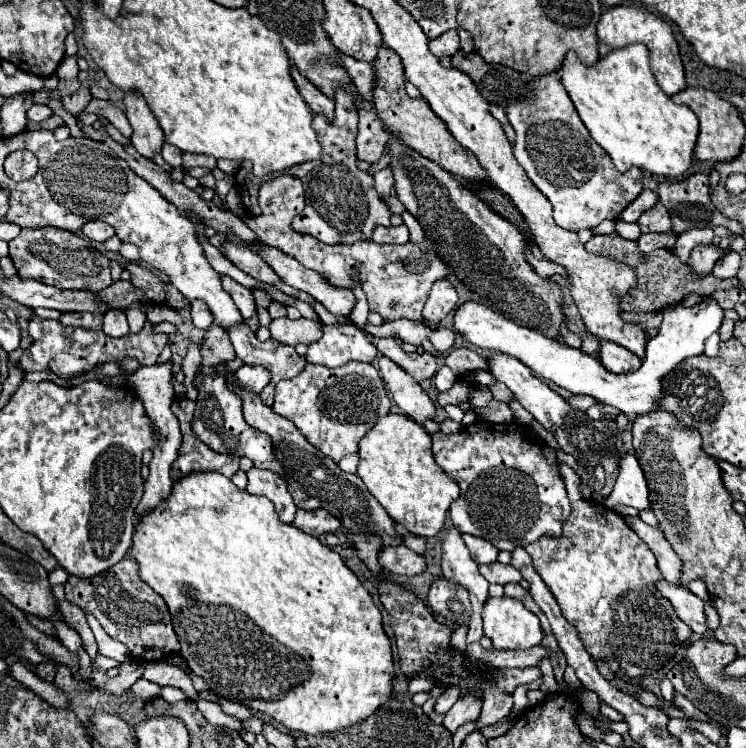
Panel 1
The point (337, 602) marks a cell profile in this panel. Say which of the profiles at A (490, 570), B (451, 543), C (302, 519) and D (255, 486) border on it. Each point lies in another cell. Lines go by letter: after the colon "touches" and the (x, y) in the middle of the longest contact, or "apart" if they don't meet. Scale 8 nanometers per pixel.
A: apart
B: apart
C: touches (305, 531)
D: touches (273, 505)

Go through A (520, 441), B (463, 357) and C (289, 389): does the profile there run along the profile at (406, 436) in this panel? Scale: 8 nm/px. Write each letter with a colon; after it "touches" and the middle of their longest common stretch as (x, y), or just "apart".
A: touches (445, 473)
B: apart
C: touches (369, 429)

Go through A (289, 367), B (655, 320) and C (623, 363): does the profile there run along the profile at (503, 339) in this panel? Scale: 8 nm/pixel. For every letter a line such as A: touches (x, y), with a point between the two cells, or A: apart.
A: apart
B: touches (660, 323)
C: touches (618, 372)

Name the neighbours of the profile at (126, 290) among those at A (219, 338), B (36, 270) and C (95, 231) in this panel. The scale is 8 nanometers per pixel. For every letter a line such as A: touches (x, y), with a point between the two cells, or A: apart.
A: apart
B: touches (104, 287)
C: apart

